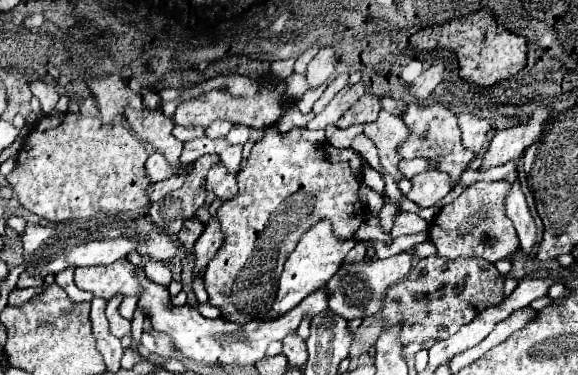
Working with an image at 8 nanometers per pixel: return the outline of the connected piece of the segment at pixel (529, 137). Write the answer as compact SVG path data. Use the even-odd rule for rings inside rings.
M538 108L534 116L528 118L526 124L518 124L512 128L506 128L502 132L496 132L492 138L480 168L500 166L510 160L518 160L520 154L542 134L542 126L548 122L552 110L550 108Z

